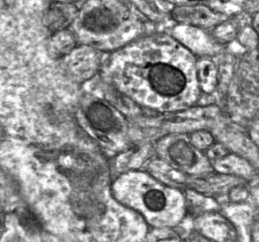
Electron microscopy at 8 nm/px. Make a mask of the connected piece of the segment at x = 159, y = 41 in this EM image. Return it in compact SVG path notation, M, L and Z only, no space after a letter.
M155 26L152 30L124 47L105 54L99 76L138 106L158 113L183 111L196 105L202 93L198 80L198 57L165 30Z

